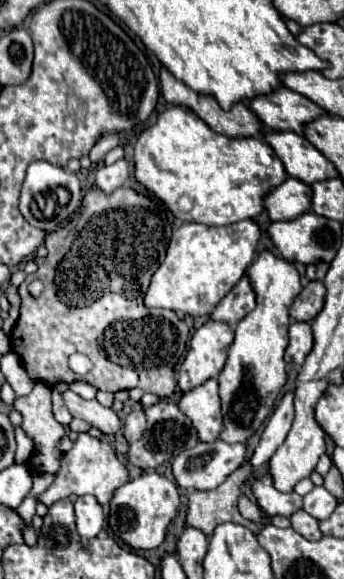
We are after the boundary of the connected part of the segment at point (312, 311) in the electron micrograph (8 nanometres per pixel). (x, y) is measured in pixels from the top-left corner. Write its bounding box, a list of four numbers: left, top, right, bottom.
[290,280,326,322]

